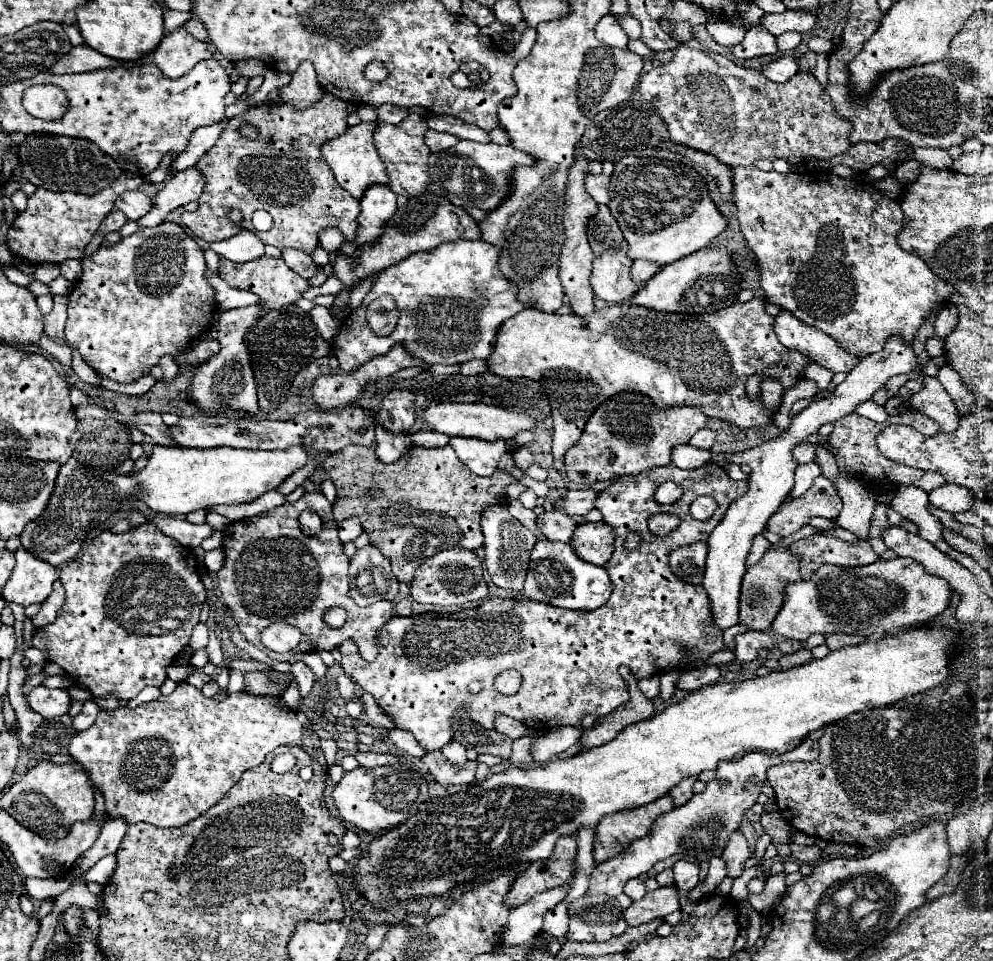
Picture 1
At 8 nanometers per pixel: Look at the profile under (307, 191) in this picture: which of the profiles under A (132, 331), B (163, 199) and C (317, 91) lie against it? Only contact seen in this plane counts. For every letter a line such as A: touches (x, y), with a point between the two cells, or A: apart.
A: touches (189, 232)
B: touches (205, 180)
C: touches (300, 109)

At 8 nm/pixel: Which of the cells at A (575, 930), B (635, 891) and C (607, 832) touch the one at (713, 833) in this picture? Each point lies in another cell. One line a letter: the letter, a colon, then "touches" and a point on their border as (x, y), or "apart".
A: touches (602, 893)
B: touches (629, 880)
C: touches (639, 838)

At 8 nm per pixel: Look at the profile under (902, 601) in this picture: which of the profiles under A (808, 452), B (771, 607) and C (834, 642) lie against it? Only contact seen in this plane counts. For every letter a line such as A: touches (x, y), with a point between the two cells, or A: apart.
A: apart
B: touches (783, 600)
C: touches (849, 633)

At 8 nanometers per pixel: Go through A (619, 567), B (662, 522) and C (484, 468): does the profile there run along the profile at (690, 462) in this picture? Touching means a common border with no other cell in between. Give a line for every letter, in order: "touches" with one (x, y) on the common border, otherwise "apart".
A: touches (689, 469)
B: apart
C: apart

